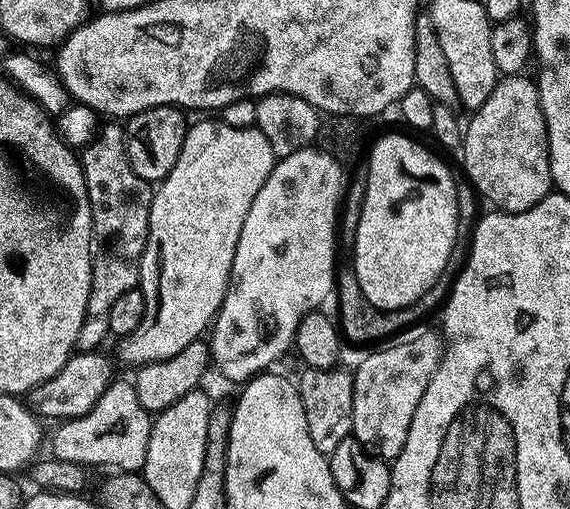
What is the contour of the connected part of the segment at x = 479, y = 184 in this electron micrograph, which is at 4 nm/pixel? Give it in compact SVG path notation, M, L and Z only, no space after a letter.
M504 75L497 80L490 99L482 103L463 126L464 173L473 190L481 198L489 201L489 206L505 213L517 213L534 207L539 201L553 192L550 155L548 154L548 132L544 122L544 112L540 93L535 80L528 75Z

